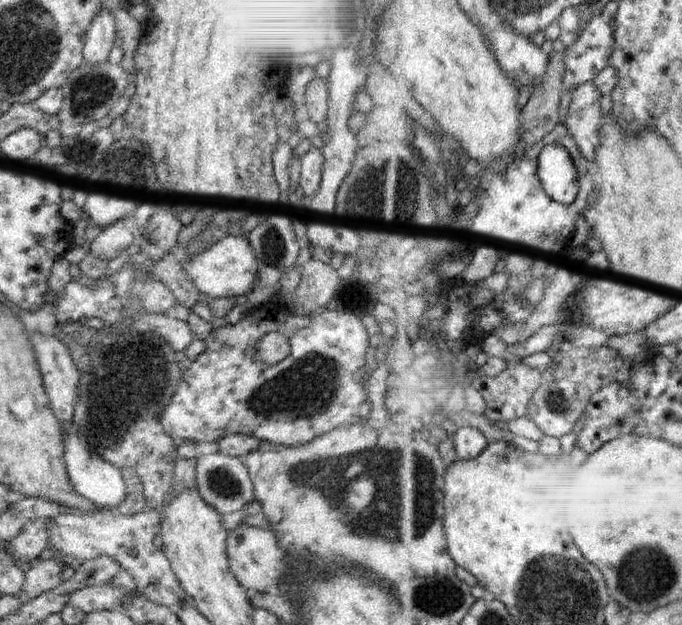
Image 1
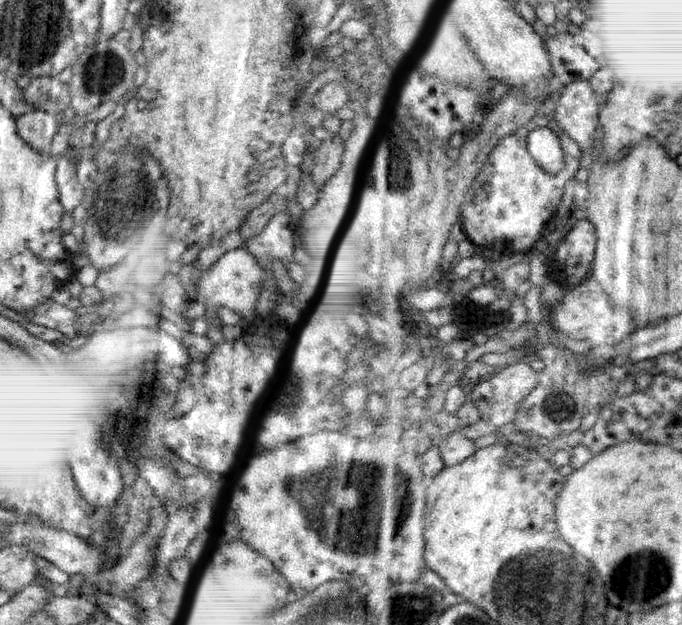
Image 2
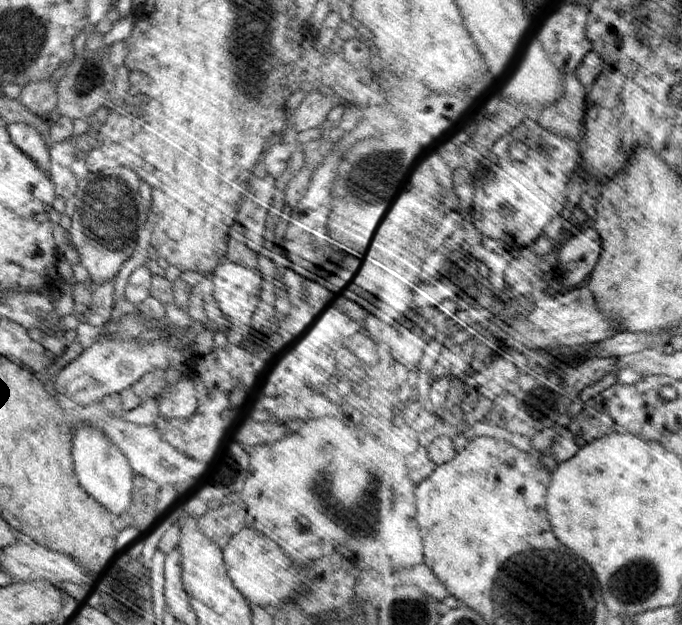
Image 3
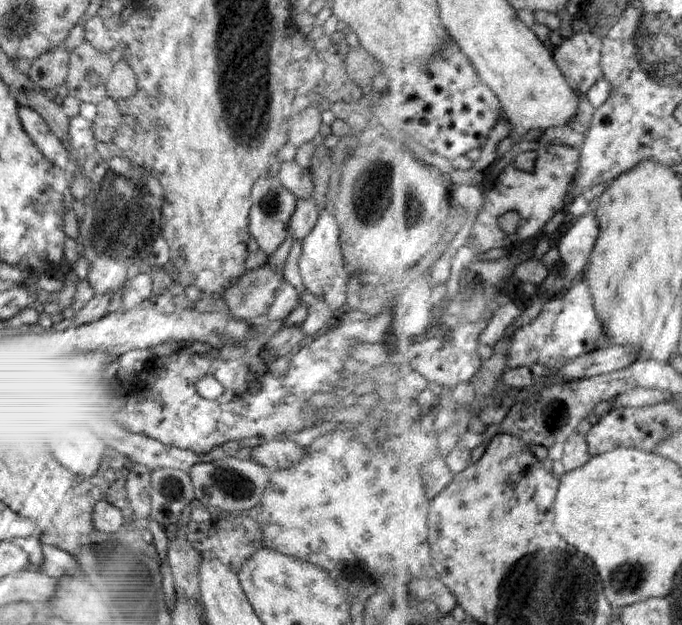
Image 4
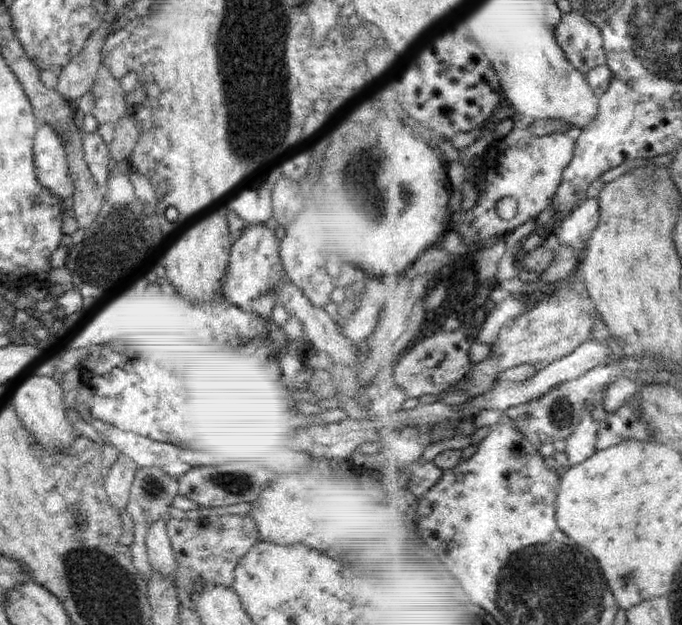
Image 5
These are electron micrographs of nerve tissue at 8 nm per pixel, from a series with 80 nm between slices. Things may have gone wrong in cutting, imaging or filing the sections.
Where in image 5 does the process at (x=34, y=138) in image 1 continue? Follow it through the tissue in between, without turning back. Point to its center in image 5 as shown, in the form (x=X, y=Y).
(x=52, y=167)

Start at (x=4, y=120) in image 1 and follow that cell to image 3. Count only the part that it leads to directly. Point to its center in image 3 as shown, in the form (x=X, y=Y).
(x=41, y=97)

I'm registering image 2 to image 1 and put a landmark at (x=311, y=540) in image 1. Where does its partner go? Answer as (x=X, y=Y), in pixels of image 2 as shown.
(x=293, y=550)

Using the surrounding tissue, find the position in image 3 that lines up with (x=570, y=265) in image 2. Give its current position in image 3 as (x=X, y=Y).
(x=571, y=271)

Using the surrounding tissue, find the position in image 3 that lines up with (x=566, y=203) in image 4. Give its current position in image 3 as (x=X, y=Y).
(x=565, y=208)

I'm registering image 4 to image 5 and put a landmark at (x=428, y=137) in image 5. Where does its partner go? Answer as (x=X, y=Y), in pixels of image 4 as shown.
(x=430, y=161)

